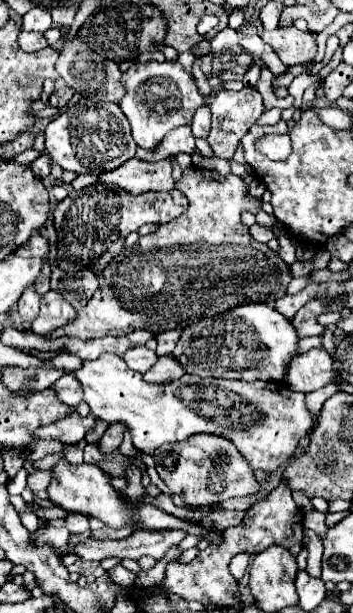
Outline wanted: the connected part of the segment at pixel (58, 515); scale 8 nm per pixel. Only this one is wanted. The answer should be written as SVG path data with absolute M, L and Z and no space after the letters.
M27 503L27 509L31 511L31 513L35 513L41 521L55 521L55 519L63 519L63 517L67 517L67 511L63 511L61 507L33 507L33 503Z

